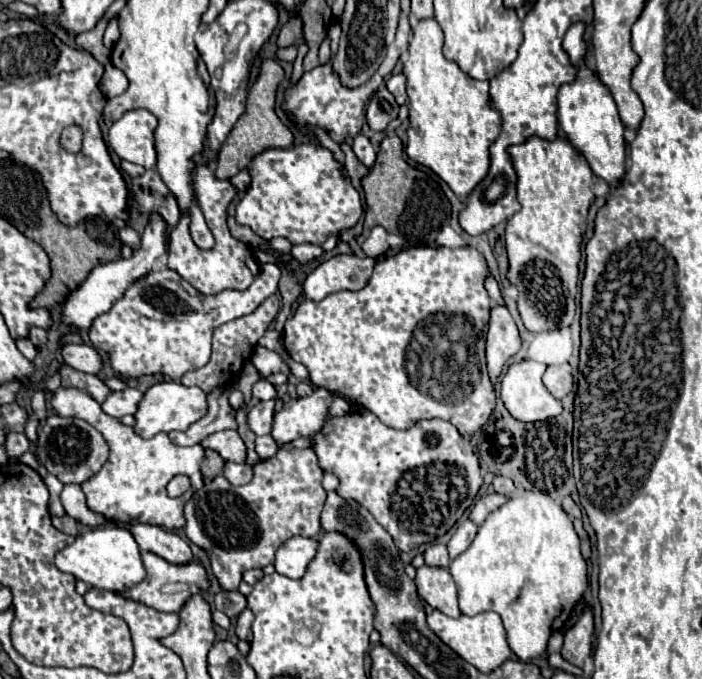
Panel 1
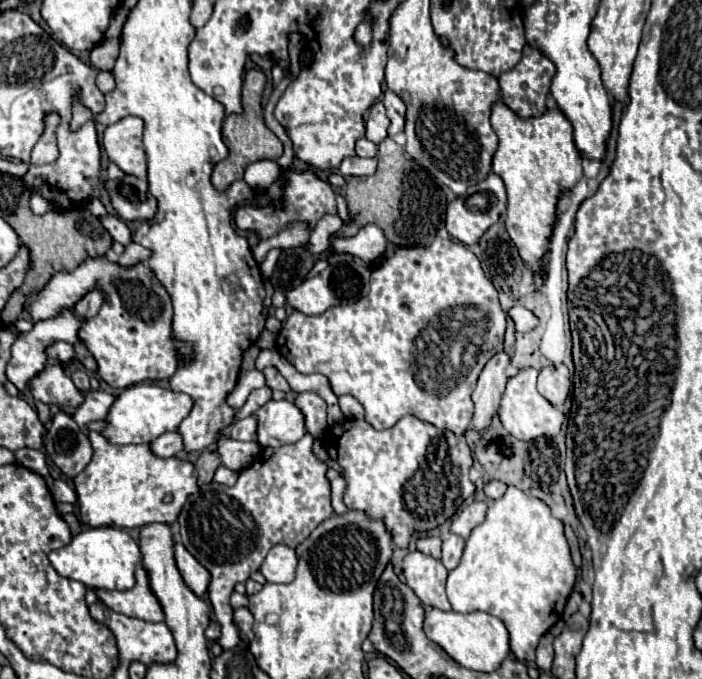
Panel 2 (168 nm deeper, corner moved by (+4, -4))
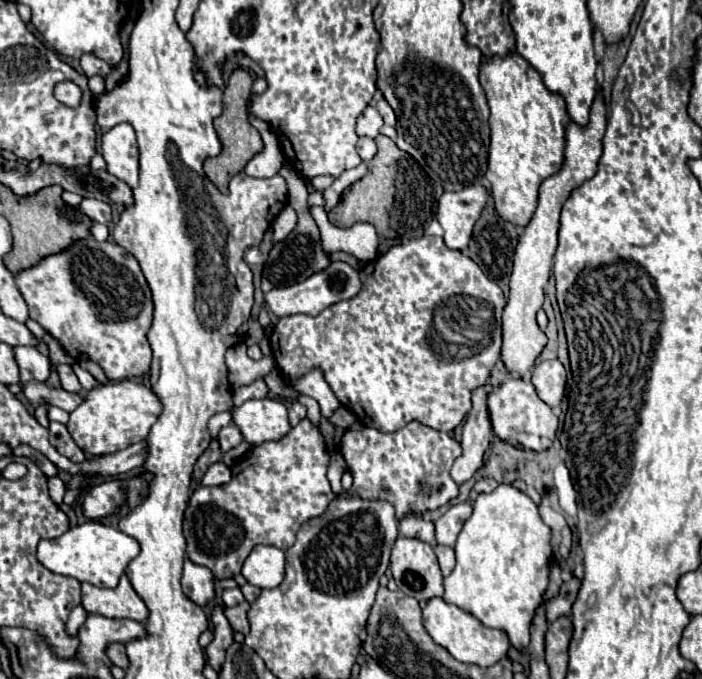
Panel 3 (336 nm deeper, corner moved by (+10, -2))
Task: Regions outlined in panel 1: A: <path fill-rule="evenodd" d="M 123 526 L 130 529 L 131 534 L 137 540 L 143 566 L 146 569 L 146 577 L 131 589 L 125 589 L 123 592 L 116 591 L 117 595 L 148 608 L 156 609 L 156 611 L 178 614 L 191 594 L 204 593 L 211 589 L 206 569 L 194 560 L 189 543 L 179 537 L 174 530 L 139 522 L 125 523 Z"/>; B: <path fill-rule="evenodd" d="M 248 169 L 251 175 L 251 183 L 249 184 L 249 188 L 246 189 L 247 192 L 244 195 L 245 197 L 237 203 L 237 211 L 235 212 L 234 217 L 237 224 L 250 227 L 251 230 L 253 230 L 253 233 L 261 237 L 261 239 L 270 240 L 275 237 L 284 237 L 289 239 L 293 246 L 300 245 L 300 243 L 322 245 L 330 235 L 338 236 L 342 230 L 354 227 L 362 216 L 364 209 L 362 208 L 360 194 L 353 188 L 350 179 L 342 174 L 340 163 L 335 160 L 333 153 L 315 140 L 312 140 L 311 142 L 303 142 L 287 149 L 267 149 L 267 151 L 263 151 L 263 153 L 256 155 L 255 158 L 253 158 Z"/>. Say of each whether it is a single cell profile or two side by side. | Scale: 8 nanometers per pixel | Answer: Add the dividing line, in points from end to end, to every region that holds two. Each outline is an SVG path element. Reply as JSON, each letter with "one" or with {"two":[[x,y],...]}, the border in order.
{"A":{"two":[[140,550],[144,549],[158,554],[173,564],[187,564],[193,561]]},"B":"one"}

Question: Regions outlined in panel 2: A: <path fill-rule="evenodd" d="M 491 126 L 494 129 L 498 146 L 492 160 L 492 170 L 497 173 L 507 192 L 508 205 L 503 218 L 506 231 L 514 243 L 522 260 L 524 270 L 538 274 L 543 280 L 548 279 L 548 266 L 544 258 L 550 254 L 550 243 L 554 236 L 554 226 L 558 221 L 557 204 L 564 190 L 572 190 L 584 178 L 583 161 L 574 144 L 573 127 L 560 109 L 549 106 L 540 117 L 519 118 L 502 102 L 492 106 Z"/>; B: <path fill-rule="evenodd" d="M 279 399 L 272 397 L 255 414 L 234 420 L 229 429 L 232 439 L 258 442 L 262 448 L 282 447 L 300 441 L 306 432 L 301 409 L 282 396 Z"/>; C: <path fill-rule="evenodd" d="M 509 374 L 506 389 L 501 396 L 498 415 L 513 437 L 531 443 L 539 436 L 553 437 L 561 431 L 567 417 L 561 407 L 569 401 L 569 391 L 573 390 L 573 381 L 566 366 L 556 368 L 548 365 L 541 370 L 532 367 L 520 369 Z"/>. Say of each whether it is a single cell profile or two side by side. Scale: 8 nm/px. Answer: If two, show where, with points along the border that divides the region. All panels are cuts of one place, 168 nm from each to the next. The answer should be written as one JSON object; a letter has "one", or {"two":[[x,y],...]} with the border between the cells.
{"A":"one","B":{"two":[[255,414],[256,428],[257,441]]},"C":{"two":[[538,370],[535,379],[536,388],[552,404],[560,407]]}}

